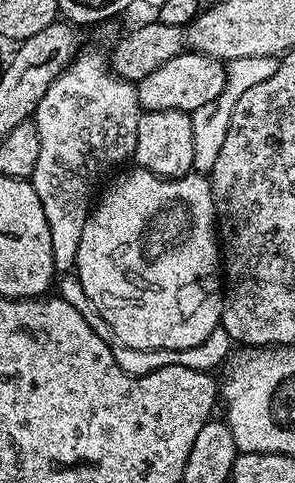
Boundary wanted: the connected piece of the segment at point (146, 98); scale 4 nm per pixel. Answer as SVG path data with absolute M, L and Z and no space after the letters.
M184 50L182 55L173 57L161 65L161 69L153 69L149 77L142 79L138 85L139 106L143 111L185 111L201 109L201 105L209 105L225 87L227 68L222 62L208 55L199 55L195 51Z

